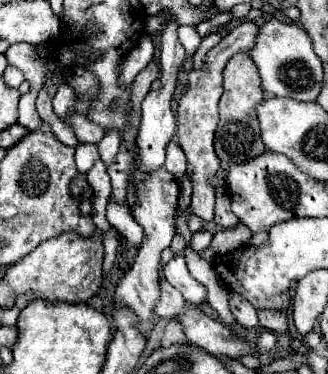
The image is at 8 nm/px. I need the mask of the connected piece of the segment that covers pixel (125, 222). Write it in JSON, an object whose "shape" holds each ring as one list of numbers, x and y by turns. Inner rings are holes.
{"shape":[[109,200,107,202,107,220,111,226,115,226,125,238,127,242,139,250,139,244,143,244,143,238,145,238,145,232,143,228,135,222,133,214,131,214,131,208,127,204,121,204,121,202,115,202,115,200]]}

